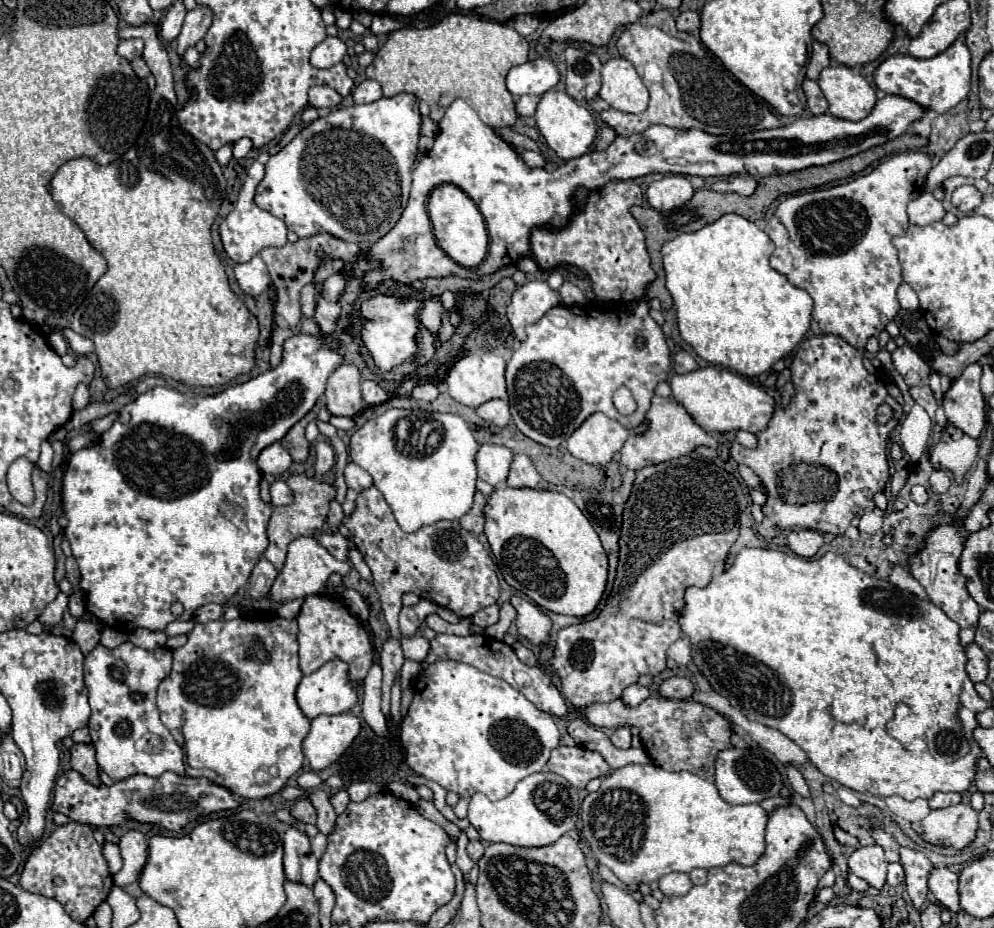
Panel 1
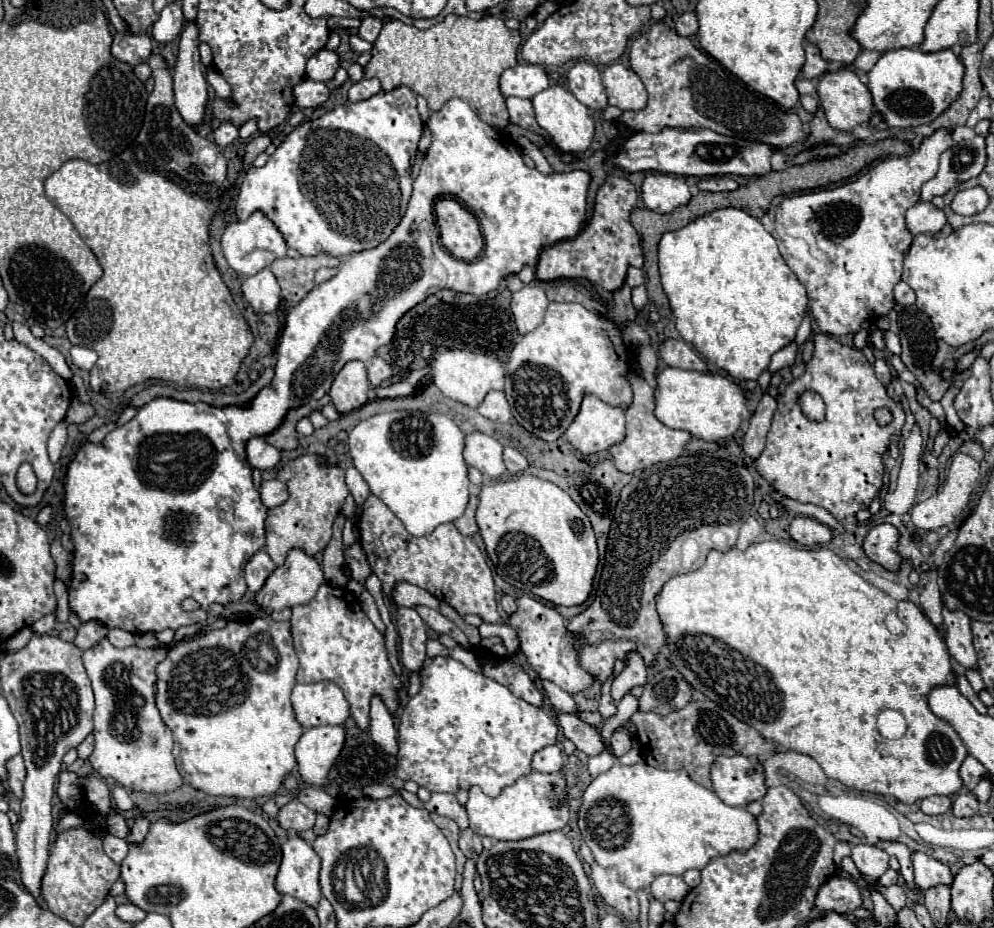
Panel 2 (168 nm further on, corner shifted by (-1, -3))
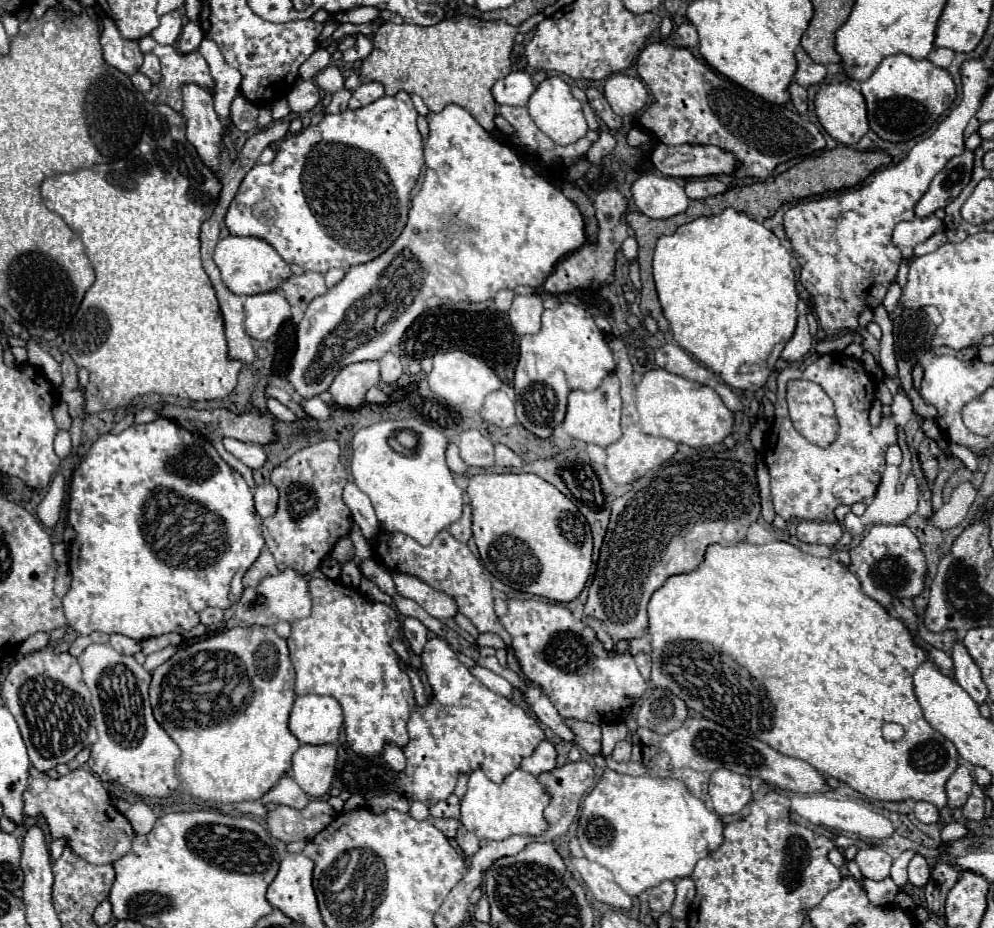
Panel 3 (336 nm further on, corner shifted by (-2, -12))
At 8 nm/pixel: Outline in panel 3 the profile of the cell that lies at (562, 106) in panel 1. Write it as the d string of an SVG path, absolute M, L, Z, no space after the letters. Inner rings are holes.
M548 77L544 83L538 85L538 89L528 101L528 113L530 117L534 117L538 129L544 131L558 145L572 145L578 139L586 137L588 133L588 125L582 113L582 103L572 97L570 85L562 77Z

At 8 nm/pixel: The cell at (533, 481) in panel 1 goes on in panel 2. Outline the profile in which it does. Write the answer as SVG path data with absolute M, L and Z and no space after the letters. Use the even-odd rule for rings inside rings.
M505 446L505 448L503 448L503 460L505 460L505 466L507 466L507 470L509 470L511 474L523 472L523 470L529 466L527 458L525 458L519 450L515 450L515 448L511 448L511 446Z

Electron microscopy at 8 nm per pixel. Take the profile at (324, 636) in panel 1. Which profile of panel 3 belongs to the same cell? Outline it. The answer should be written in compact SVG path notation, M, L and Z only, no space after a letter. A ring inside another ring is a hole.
M326 577L310 579L312 613L292 623L288 637L296 669L296 695L332 695L344 711L348 745L362 755L380 755L386 741L404 747L406 721L414 709L414 691L398 667L390 641L400 635L398 613L384 603L368 601L356 589Z

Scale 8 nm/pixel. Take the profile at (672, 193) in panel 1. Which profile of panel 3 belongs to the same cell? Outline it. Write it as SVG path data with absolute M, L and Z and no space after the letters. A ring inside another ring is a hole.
M642 175L632 185L632 197L638 211L652 219L668 219L684 213L690 203L684 187L664 175Z

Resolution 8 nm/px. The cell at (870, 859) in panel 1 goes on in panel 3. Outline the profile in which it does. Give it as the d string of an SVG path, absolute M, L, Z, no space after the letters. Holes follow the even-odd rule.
M880 847L858 849L854 861L858 863L862 875L868 877L868 879L874 879L874 881L886 879L888 871L890 871L890 865L892 865L892 857Z

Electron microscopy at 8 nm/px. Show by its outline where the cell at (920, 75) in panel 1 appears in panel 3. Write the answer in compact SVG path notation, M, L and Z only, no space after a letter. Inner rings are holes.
M898 53L886 57L870 79L862 83L862 95L868 107L870 129L886 141L910 141L932 127L940 115L954 103L956 85L950 73L928 59L912 59Z

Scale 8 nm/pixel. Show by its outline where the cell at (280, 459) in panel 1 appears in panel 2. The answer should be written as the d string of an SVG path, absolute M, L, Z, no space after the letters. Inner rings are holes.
M263 438L247 440L245 452L247 452L247 462L259 470L271 470L281 460L279 450L267 444Z

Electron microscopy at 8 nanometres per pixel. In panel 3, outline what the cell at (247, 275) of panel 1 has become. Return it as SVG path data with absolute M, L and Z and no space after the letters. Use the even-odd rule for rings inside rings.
M278 289L268 293L248 295L244 301L244 327L252 339L266 341L275 336L282 324L290 317L290 303Z

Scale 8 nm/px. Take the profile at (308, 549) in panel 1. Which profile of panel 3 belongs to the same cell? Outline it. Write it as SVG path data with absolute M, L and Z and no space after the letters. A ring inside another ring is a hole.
M284 569L278 575L266 577L256 589L244 589L242 597L234 603L234 615L246 625L276 625L278 621L296 621L308 617L312 611L312 597L308 579L294 569Z

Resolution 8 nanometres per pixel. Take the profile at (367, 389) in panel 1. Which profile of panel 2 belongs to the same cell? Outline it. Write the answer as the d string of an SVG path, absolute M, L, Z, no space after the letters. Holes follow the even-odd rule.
M375 356L369 364L369 382L371 386L379 386L385 378L389 378L393 374L393 366L389 360L381 358L381 356Z

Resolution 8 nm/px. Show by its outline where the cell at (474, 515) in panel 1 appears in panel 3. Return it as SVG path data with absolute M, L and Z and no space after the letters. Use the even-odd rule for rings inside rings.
M470 503L464 505L462 517L460 517L456 523L452 523L452 525L448 527L448 531L450 531L460 543L466 543L466 541L472 537L472 507L470 507Z

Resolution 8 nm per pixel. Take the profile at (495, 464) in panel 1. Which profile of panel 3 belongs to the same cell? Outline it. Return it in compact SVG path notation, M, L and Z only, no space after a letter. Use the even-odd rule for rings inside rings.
M470 429L460 433L458 447L462 461L470 467L488 469L494 465L494 443L488 437L484 437L480 431Z

